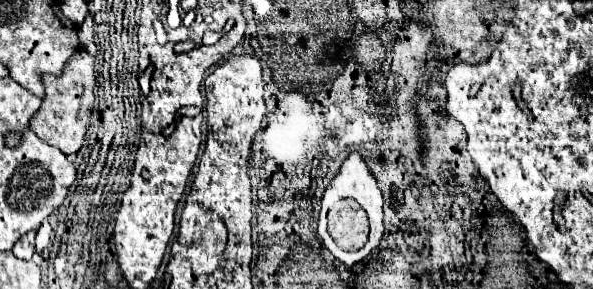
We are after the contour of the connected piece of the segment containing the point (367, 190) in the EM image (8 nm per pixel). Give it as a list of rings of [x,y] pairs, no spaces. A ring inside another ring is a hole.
[[[351,151],[349,157],[343,161],[339,173],[333,177],[331,185],[325,189],[325,195],[321,199],[323,205],[327,201],[333,201],[333,195],[347,195],[353,197],[369,215],[371,233],[367,241],[367,253],[379,245],[379,239],[383,235],[383,195],[379,189],[377,179],[373,177],[369,165],[361,157],[361,153]]]

